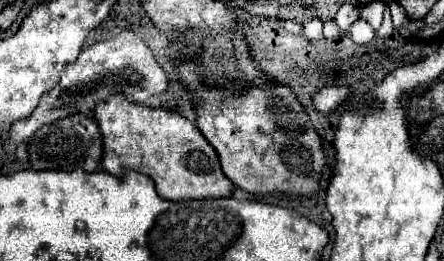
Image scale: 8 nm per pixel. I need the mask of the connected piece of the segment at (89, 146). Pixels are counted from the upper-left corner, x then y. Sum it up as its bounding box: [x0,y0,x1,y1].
[26,114,102,172]

